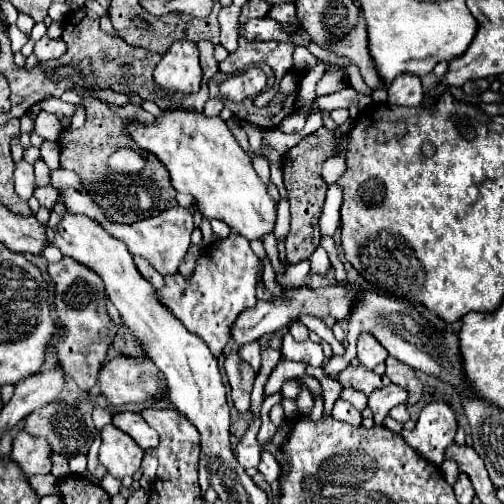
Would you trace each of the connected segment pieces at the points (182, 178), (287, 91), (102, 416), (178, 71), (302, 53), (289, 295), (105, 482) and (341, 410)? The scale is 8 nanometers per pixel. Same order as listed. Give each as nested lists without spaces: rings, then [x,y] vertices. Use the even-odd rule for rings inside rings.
[[[186,110],[166,112],[154,124],[130,124],[130,136],[142,150],[156,154],[170,172],[176,192],[194,196],[198,210],[208,218],[226,222],[248,240],[262,240],[274,230],[276,202],[252,168],[250,156],[234,142],[224,120]]]
[[[288,72],[280,82],[278,94],[264,108],[254,106],[252,100],[246,100],[240,106],[234,106],[234,104],[226,102],[226,106],[230,106],[232,112],[240,120],[252,122],[252,124],[256,124],[256,126],[260,126],[264,130],[274,130],[294,110],[294,98],[296,98],[296,90],[298,90],[298,80],[300,80],[300,76],[296,76],[294,72]]]
[[[94,408],[94,414],[92,414],[92,420],[96,424],[98,430],[102,430],[106,424],[112,422],[112,412],[106,410],[106,408]]]
[[[178,40],[154,68],[154,82],[162,90],[194,94],[200,90],[202,68],[198,62],[198,46],[188,40]]]
[[[294,45],[293,66],[299,70],[308,70],[315,66],[317,58],[303,46]]]
[[[302,286],[300,290],[284,290],[280,296],[272,296],[272,300],[258,300],[254,308],[244,310],[240,314],[240,318],[234,320],[230,334],[236,344],[244,346],[252,340],[258,340],[266,334],[274,334],[274,332],[286,328],[292,320],[296,320],[304,314],[310,314],[316,318],[332,316],[336,320],[342,320],[348,316],[350,304],[352,304],[352,296],[342,286],[324,286],[324,288],[316,288],[316,290]]]
[[[107,474],[101,479],[101,487],[104,488],[104,490],[109,493],[110,496],[113,496],[120,492],[121,480],[114,478],[110,474]],[[113,489],[117,490],[115,491]]]
[[[336,400],[334,410],[332,410],[332,418],[340,420],[340,422],[348,422],[352,426],[360,426],[360,422],[362,422],[362,414],[344,400]]]

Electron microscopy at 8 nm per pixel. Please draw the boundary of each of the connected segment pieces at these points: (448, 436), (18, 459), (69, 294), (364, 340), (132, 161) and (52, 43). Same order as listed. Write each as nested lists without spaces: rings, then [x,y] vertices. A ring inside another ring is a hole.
[[[430,402],[422,408],[414,430],[402,430],[401,436],[422,458],[440,466],[446,450],[454,444],[458,430],[456,414],[446,402]]]
[[[22,430],[12,440],[12,450],[10,450],[8,460],[16,462],[26,476],[48,474],[52,468],[50,452],[52,450],[50,450],[48,442],[44,442],[44,438],[30,436]]]
[[[64,256],[60,262],[48,266],[48,274],[56,282],[56,312],[58,324],[64,328],[60,342],[56,344],[58,362],[64,372],[82,388],[90,390],[96,380],[102,364],[106,362],[106,352],[116,336],[116,324],[106,312],[106,290],[102,278],[88,266],[76,262],[74,258]]]
[[[360,334],[358,338],[358,360],[364,368],[374,370],[378,364],[386,360],[388,352],[386,348],[372,336],[372,334]]]
[[[120,148],[108,158],[108,170],[112,174],[138,174],[144,166],[144,156],[132,148]]]
[[[48,36],[40,38],[34,46],[34,54],[38,58],[38,62],[48,62],[54,58],[60,58],[66,52],[66,44],[62,40],[52,40]]]

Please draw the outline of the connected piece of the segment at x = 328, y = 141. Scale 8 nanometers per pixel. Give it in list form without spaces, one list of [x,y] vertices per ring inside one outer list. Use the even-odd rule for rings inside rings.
[[[320,128],[318,132],[302,138],[290,150],[294,150],[294,162],[290,162],[288,158],[282,160],[284,186],[286,186],[286,192],[288,192],[288,200],[294,204],[292,226],[290,226],[290,234],[288,234],[288,240],[286,240],[286,258],[288,258],[290,264],[298,264],[300,260],[312,256],[312,252],[316,250],[316,246],[320,244],[320,238],[322,238],[320,228],[318,228],[318,218],[322,214],[328,184],[322,180],[320,170],[322,170],[324,160],[328,160],[330,156],[336,154],[336,138],[334,138],[332,130]]]

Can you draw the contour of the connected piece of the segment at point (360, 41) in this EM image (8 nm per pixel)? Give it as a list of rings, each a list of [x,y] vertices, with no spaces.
[[[360,18],[360,22],[354,26],[354,30],[348,34],[348,38],[344,38],[344,42],[340,42],[340,46],[336,46],[336,54],[338,56],[348,56],[360,70],[364,82],[376,90],[384,84],[384,80],[380,80],[380,74],[374,66],[374,60],[368,52],[368,32],[366,32],[366,24]]]

